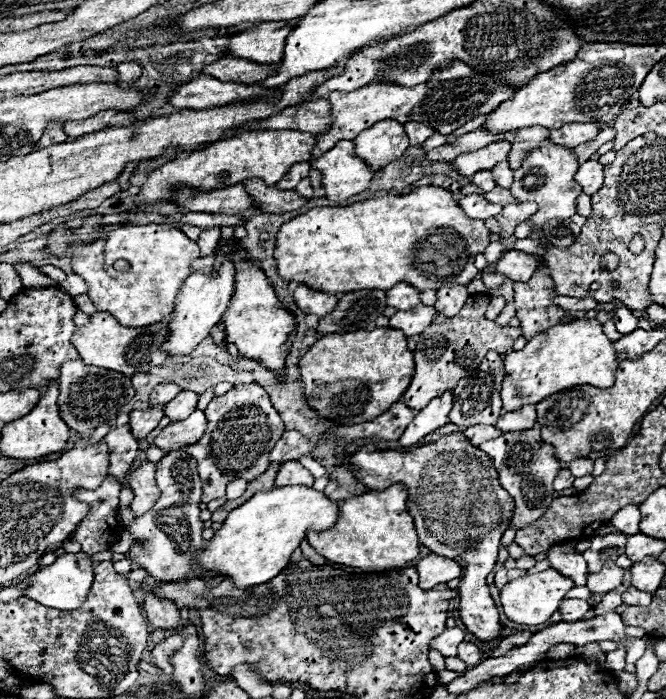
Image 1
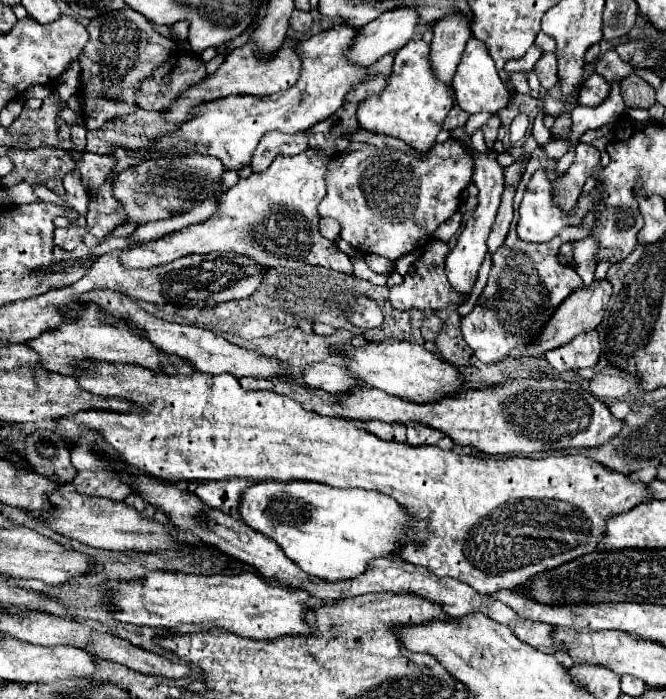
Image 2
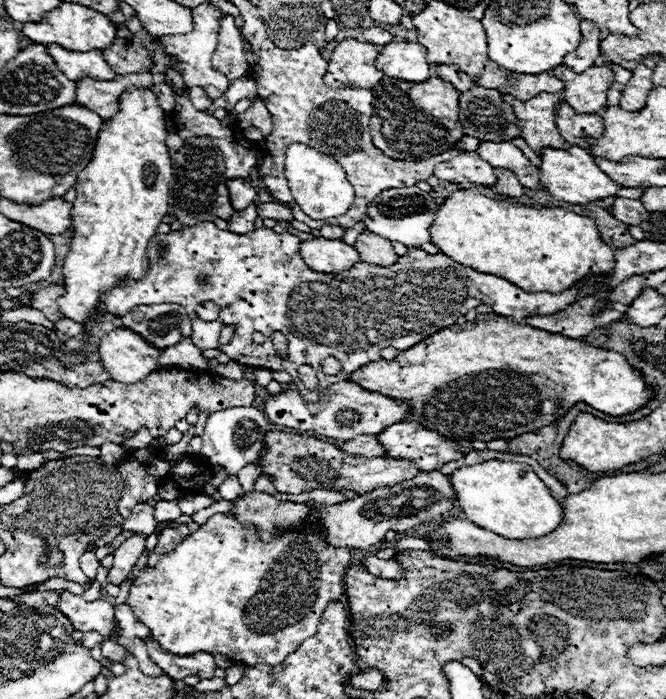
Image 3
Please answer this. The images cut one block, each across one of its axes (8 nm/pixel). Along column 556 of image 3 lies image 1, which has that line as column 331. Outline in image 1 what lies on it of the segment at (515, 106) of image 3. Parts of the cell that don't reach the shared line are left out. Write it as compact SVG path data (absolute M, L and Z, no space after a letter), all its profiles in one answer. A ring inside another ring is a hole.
M460 62L442 64L436 68L436 72L432 72L432 80L428 80L428 84L418 84L416 88L404 88L398 84L368 84L368 88L356 88L356 92L332 92L330 104L334 124L328 134L316 136L318 142L312 156L316 158L328 152L328 148L336 146L338 140L354 140L362 130L372 128L372 124L380 120L398 120L400 124L420 122L438 130L440 134L450 134L472 118L490 114L514 92L516 86L508 86L490 76L480 76L480 72Z

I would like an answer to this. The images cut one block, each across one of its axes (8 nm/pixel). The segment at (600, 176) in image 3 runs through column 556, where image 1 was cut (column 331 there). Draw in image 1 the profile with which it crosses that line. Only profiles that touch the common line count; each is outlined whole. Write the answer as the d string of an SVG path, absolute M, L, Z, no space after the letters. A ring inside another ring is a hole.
M340 140L332 150L310 160L312 168L322 174L324 196L334 202L348 200L368 188L374 172L354 154L352 140Z

